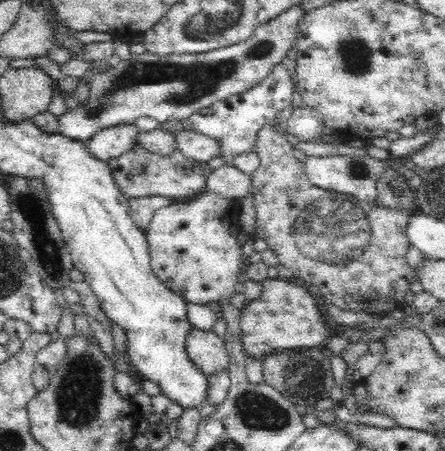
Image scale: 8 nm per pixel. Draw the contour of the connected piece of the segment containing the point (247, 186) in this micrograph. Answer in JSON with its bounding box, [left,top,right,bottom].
[206,166,251,203]

